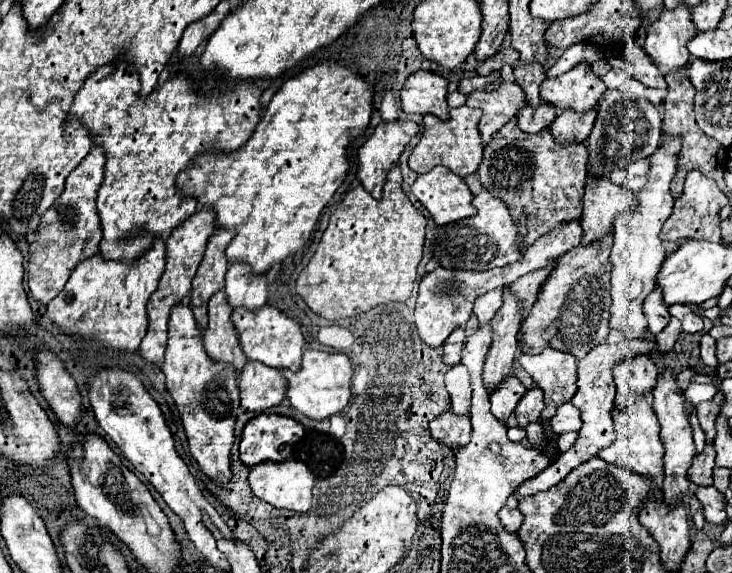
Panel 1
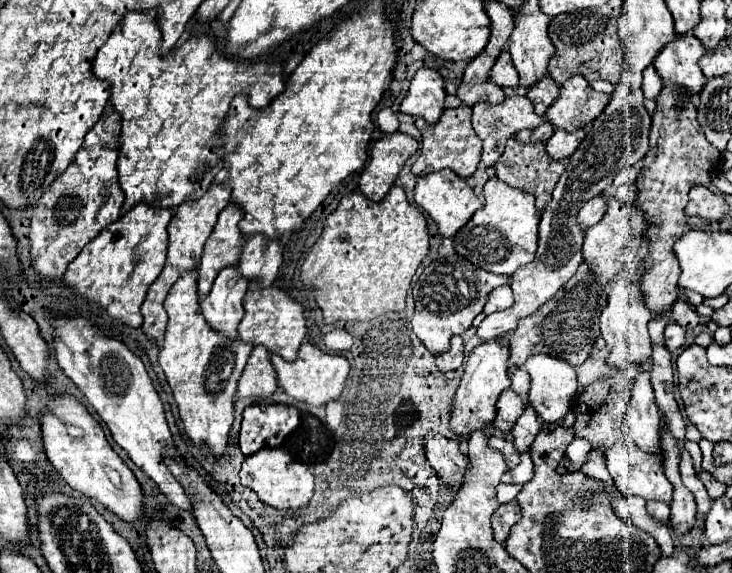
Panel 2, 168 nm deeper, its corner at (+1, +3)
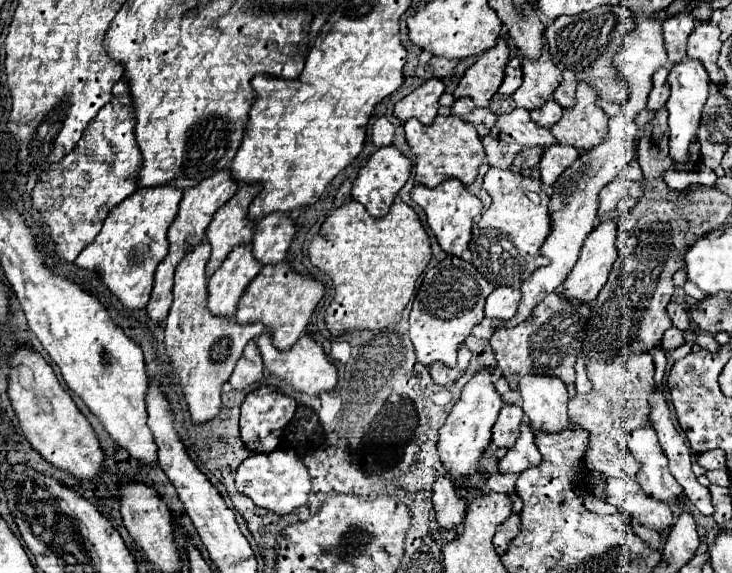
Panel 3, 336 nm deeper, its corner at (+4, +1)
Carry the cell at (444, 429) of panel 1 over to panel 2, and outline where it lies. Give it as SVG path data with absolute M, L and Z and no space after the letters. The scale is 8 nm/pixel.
M433 430L425 436L425 454L429 464L435 472L443 478L447 486L459 486L465 470L467 470L467 456L459 450L459 442L447 436L435 434Z

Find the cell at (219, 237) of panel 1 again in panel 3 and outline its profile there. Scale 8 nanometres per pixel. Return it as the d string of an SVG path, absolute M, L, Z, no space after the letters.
M240 186L238 192L214 214L208 230L206 230L206 238L212 244L212 256L210 262L206 266L206 274L212 276L220 264L224 262L224 258L230 254L230 250L238 244L248 244L252 242L254 236L254 222L250 222L250 218L246 218L248 214L248 206L254 200L254 196L258 194L260 186Z

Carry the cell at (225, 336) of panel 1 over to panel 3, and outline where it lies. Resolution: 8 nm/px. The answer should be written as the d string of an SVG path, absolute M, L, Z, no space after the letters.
M252 244L234 246L232 254L222 262L222 266L210 278L208 306L212 314L226 318L234 316L246 286L262 270L262 264L254 258L250 246Z

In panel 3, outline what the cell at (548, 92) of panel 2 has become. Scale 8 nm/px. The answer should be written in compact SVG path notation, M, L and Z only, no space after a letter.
M550 98L546 102L546 106L538 108L538 110L532 110L530 112L532 120L538 124L538 126L544 126L544 128L550 128L554 126L554 122L558 122L558 118L562 118L562 108Z

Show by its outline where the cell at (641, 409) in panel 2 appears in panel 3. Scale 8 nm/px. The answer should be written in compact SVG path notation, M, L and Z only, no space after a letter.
M644 426L634 430L628 436L628 446L642 462L642 468L636 474L636 482L642 486L642 492L650 494L654 500L666 502L668 506L678 506L682 486L668 470L668 458L658 444L654 428Z

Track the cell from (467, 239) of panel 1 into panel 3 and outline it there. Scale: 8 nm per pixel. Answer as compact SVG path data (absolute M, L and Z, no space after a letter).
M490 168L486 172L484 188L492 196L492 206L482 212L472 228L472 240L468 244L472 264L492 282L492 286L518 288L536 268L546 266L548 262L548 258L540 254L540 248L552 230L546 190L540 180L530 180L502 168Z

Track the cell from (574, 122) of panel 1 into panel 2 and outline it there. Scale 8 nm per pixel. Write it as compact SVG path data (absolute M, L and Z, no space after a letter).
M557 128L553 132L553 136L549 138L549 142L547 142L547 152L549 152L551 158L557 158L557 160L565 158L565 156L571 156L577 150L577 146L579 146L579 142L583 138L585 138L585 130L583 128L579 128L573 134Z

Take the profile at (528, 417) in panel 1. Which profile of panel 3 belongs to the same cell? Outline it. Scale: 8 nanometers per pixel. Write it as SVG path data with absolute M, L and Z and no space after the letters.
M524 422L520 426L520 438L516 440L514 448L506 452L506 456L500 460L498 464L498 472L500 474L506 474L506 472L514 472L514 474L520 474L532 466L538 466L542 460L540 460L540 452L534 444L534 432L532 428Z

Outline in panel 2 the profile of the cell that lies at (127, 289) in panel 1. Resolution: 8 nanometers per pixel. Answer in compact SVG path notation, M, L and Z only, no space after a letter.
M147 204L135 206L129 214L109 224L79 252L79 256L67 266L63 282L69 284L77 296L107 310L111 318L117 318L125 326L141 328L141 302L165 266L167 224L171 216L173 210L151 208Z

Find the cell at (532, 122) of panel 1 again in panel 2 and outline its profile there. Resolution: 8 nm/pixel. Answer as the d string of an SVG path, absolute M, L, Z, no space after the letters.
M543 122L543 124L541 124L541 126L537 126L537 128L517 132L517 140L521 140L521 142L545 142L545 140L549 140L549 138L551 138L553 130L555 130L555 128L553 128L553 124Z

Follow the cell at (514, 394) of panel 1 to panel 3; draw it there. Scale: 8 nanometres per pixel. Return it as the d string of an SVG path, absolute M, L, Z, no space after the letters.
M506 404L500 414L498 420L492 428L492 444L496 448L506 448L510 450L518 438L518 428L524 422L524 412L520 406L516 404Z

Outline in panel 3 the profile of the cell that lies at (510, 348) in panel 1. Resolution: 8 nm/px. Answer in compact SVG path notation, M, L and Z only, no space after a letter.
M480 370L462 390L460 400L456 402L456 406L452 408L452 412L448 414L446 424L440 428L440 436L438 436L438 456L442 466L448 470L450 478L454 480L454 486L458 492L476 492L472 486L472 480L464 480L468 476L476 476L480 474L480 466L478 460L480 456L486 452L486 448L490 446L490 438L492 438L492 426L498 418L498 412L502 408L502 398L496 392L494 384L492 384L492 374L488 370Z

